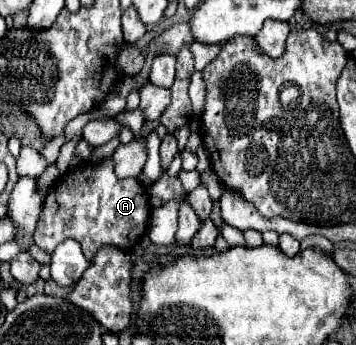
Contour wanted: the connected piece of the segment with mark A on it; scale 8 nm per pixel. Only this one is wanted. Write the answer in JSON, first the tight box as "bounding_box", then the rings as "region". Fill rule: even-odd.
{"bounding_box":[35,159,149,261],"region":[[[111,159],[103,163],[83,163],[73,173],[65,173],[49,191],[43,213],[35,229],[35,243],[53,253],[65,239],[77,239],[85,257],[91,261],[93,253],[103,245],[113,245],[123,251],[131,249],[147,231],[149,223],[149,193],[137,179],[119,179],[113,171]]]}

